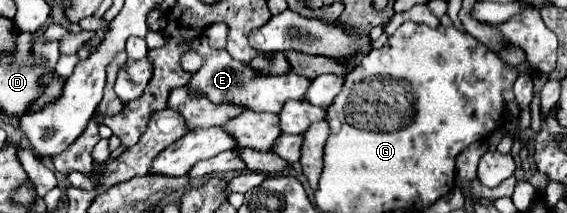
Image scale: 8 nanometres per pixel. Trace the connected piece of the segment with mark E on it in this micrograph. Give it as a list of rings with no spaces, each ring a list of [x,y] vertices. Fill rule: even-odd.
[[[198,37],[192,43],[192,49],[206,57],[206,63],[200,71],[194,73],[192,81],[188,83],[194,93],[204,93],[210,101],[230,101],[236,105],[244,105],[252,111],[270,111],[280,113],[284,103],[288,99],[304,99],[306,91],[310,87],[310,79],[300,77],[296,73],[288,73],[286,77],[260,77],[258,73],[252,73],[252,69],[246,67],[242,61],[234,61],[224,49],[212,49],[206,43],[206,37]]]

